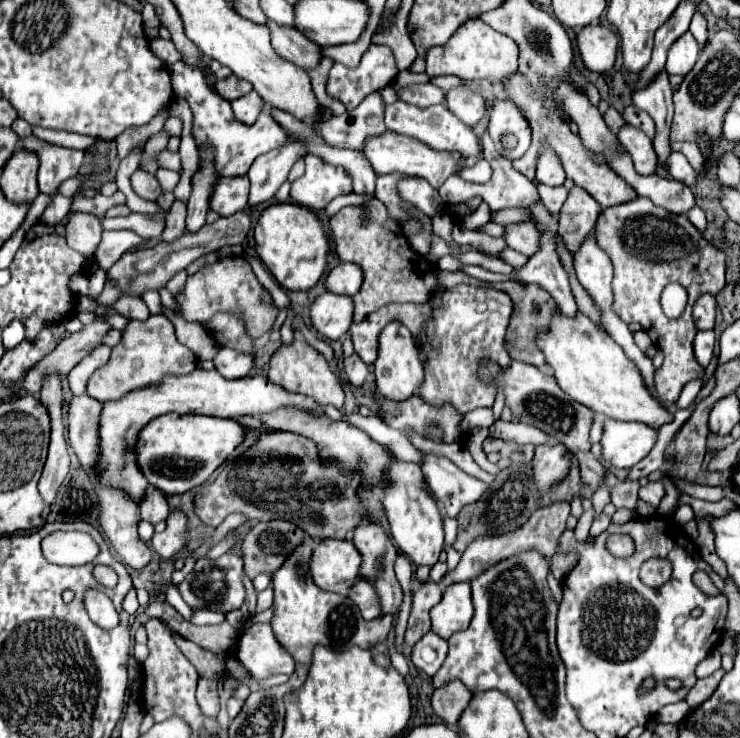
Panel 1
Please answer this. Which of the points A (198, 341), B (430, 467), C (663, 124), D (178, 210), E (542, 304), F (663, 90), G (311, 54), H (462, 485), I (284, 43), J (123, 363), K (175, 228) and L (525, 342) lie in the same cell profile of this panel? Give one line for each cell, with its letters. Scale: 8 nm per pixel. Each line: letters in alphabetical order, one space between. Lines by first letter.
A
B H
C F
D K
E L
G I
J

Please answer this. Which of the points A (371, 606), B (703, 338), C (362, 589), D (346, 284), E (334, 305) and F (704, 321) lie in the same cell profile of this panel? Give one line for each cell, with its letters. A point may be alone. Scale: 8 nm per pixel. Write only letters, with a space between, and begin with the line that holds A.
A C
B
D
E
F

